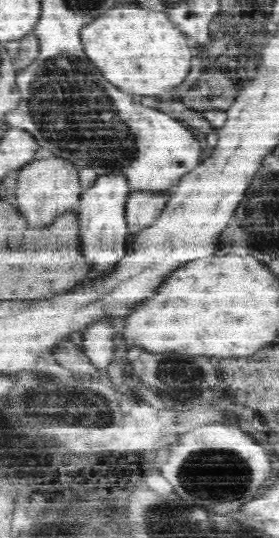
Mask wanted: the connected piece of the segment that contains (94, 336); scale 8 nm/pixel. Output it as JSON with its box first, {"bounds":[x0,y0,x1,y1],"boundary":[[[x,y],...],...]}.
{"bounds":[83,322,113,370],"boundary":[[[107,322],[96,323],[92,328],[84,331],[83,334],[83,349],[87,349],[85,353],[91,359],[91,362],[100,369],[105,370],[108,362],[111,359],[111,351],[113,351],[113,343],[111,337],[113,336],[113,328]]]}

